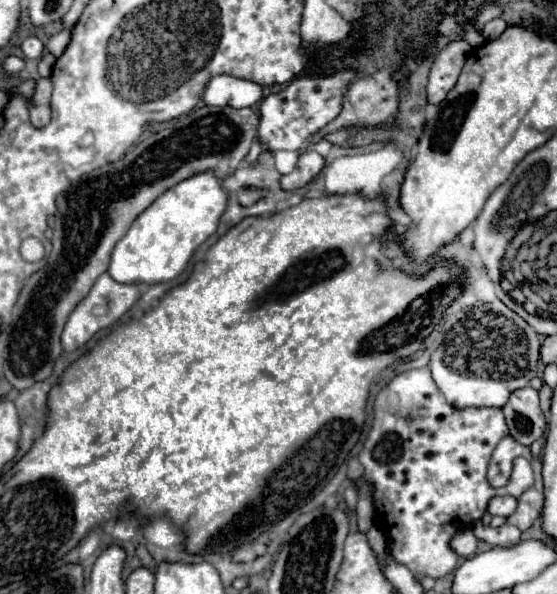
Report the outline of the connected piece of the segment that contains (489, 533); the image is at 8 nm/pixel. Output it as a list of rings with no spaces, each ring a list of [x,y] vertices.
[[[476,521],[472,531],[478,539],[490,543],[492,547],[510,547],[520,541],[520,529],[514,525],[508,525],[508,523],[494,529],[494,527],[484,527],[480,521]]]

